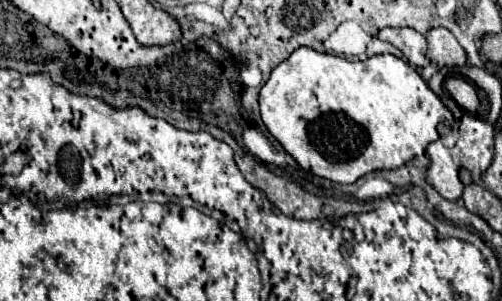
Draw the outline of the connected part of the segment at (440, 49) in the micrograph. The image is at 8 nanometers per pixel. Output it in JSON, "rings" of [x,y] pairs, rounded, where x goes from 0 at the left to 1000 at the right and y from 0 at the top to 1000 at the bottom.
{"rings":[[[867,90],[851,116],[851,223],[843,229],[843,256],[855,262],[863,236],[882,229],[882,223],[918,223],[930,209],[930,176],[926,163],[910,143],[902,110],[886,90]]]}

